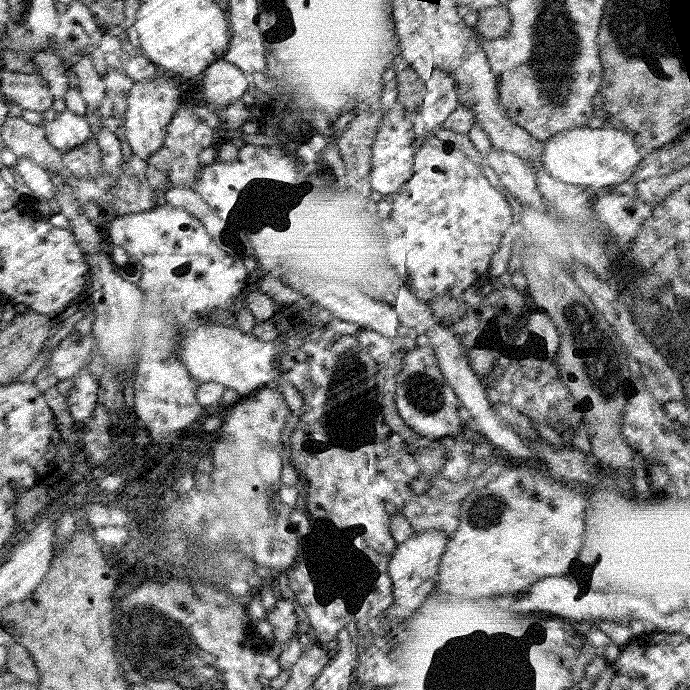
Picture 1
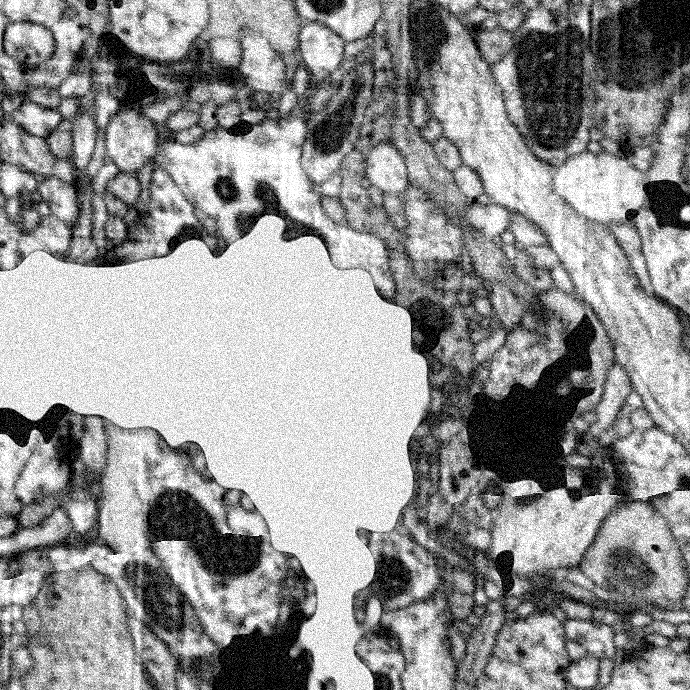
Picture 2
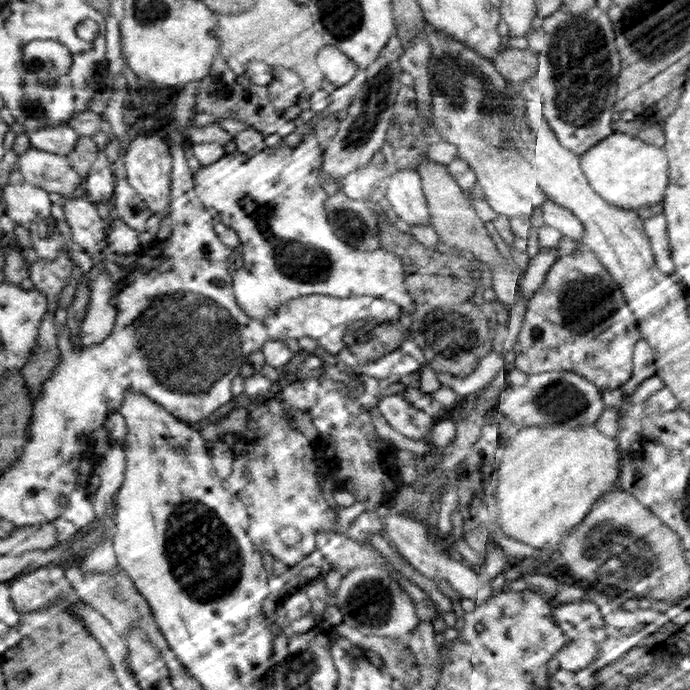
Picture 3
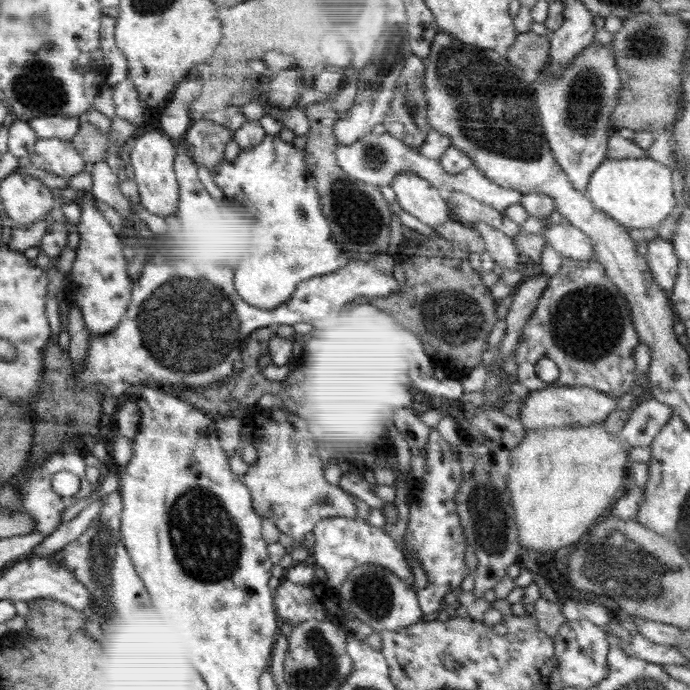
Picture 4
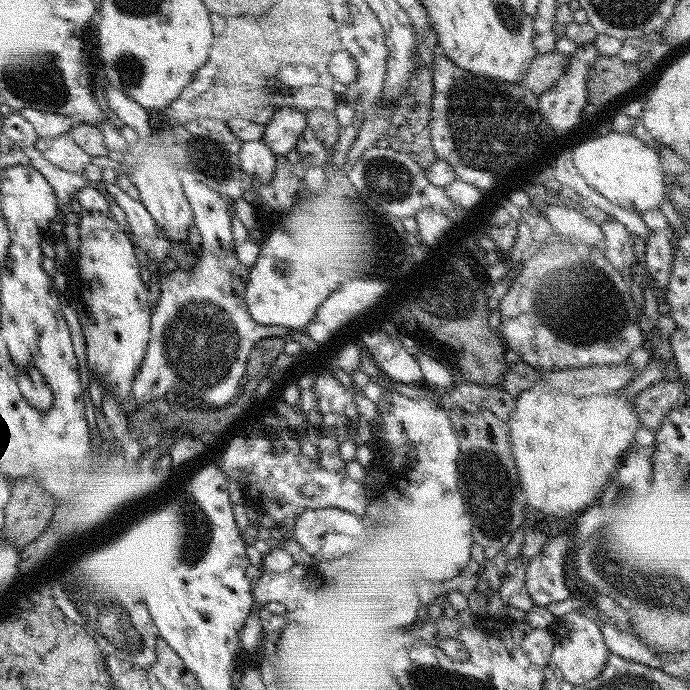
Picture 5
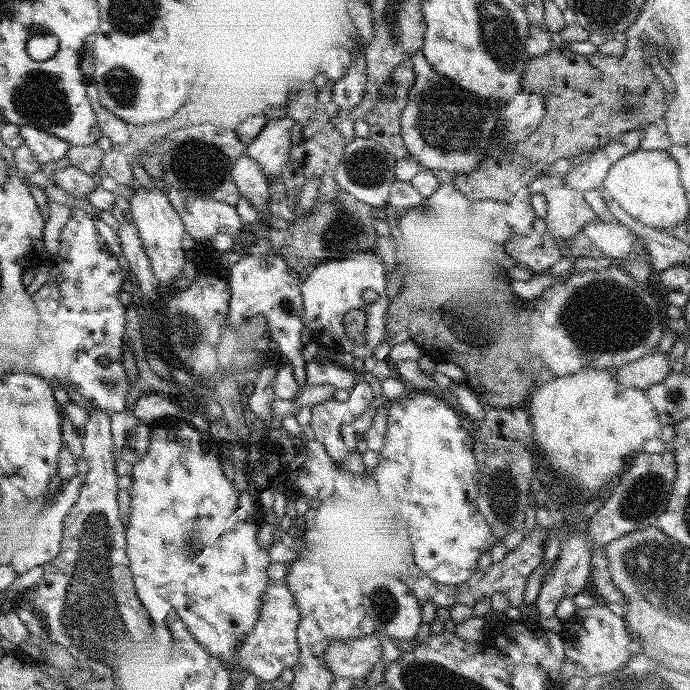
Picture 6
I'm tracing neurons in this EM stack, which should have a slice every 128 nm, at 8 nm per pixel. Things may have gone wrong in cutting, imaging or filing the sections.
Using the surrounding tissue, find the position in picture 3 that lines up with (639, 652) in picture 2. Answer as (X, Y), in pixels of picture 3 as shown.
(622, 636)

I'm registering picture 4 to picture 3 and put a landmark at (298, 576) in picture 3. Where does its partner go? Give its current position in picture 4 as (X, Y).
(300, 558)

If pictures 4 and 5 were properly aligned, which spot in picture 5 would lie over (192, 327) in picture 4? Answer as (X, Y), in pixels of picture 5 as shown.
(204, 347)

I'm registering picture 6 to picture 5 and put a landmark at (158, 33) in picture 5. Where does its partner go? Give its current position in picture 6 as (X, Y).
(158, 45)

